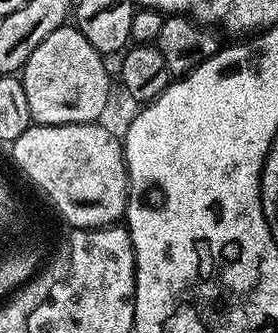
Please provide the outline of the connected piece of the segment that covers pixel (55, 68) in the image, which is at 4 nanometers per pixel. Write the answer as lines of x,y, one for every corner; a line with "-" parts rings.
75,25
51,31
30,53
22,68
26,101
37,124
57,127
63,123
93,123
107,105
108,81
99,51

